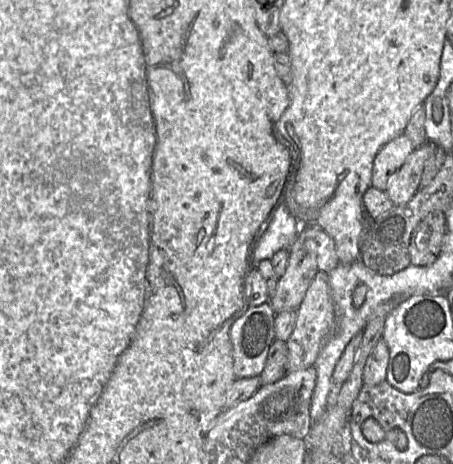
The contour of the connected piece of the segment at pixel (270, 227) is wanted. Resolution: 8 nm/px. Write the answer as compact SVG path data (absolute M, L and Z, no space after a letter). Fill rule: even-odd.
M284 203L279 204L254 249L254 268L257 268L257 264L262 260L271 260L277 251L289 250L297 238L299 229L300 223L289 208Z

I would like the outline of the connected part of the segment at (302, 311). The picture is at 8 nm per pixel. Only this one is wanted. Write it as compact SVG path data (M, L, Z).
M318 271L309 285L306 294L297 309L297 319L290 338L287 341L287 372L315 367L323 345L336 330L334 302L332 299L328 273Z

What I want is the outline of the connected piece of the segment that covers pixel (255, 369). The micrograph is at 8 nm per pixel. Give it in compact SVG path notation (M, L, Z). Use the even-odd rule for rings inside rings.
M269 302L247 307L232 324L233 370L236 379L259 376L275 341L276 313Z

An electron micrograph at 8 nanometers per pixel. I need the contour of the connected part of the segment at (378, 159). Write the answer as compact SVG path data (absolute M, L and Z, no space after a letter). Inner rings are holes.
M404 133L386 143L374 158L371 185L385 191L389 177L399 171L414 149Z

